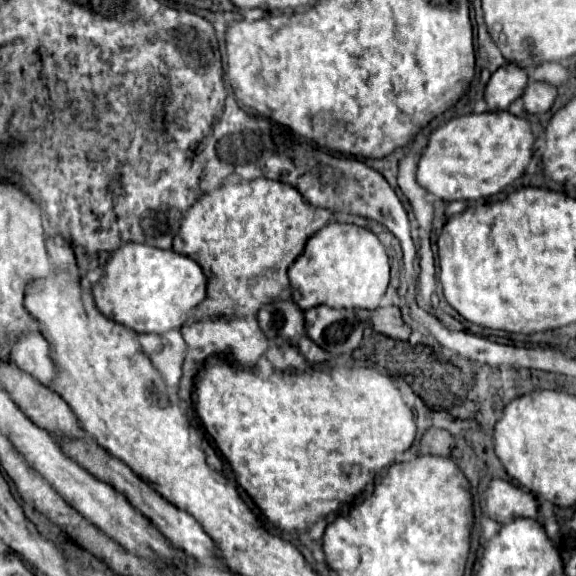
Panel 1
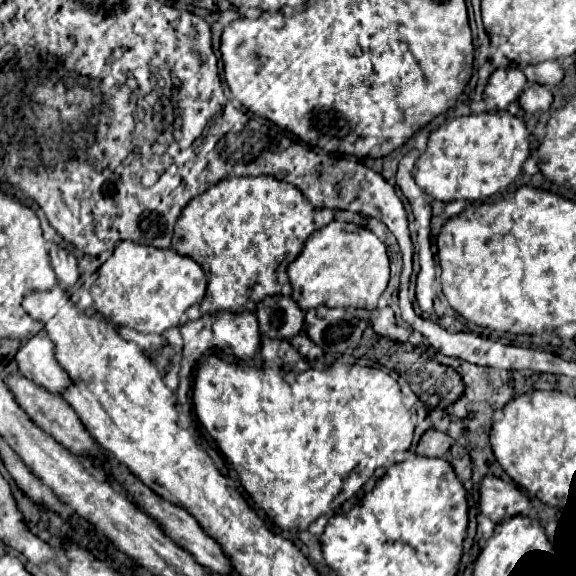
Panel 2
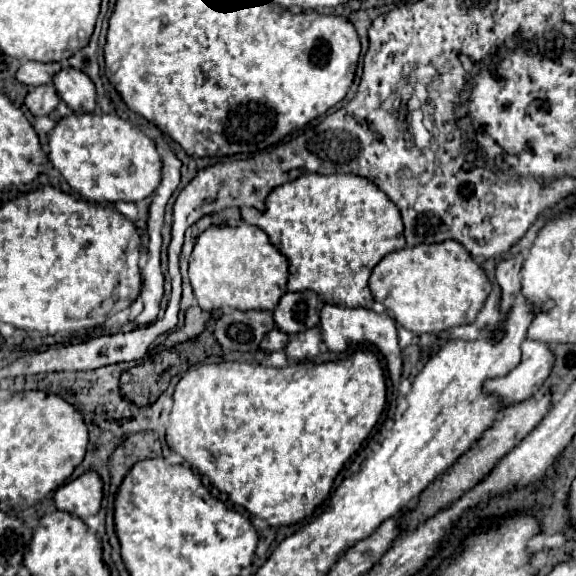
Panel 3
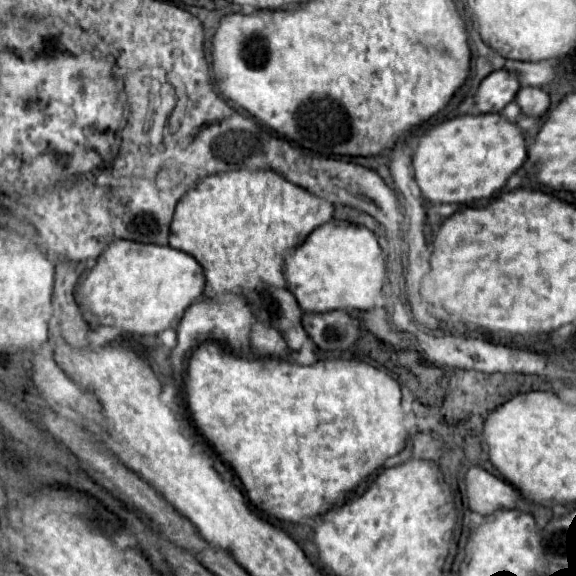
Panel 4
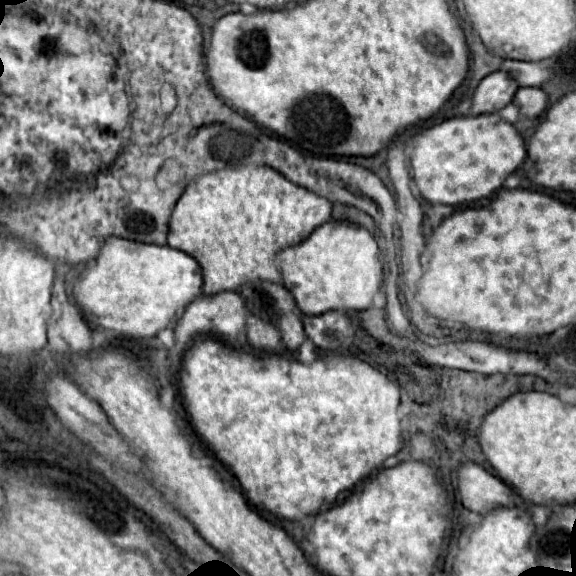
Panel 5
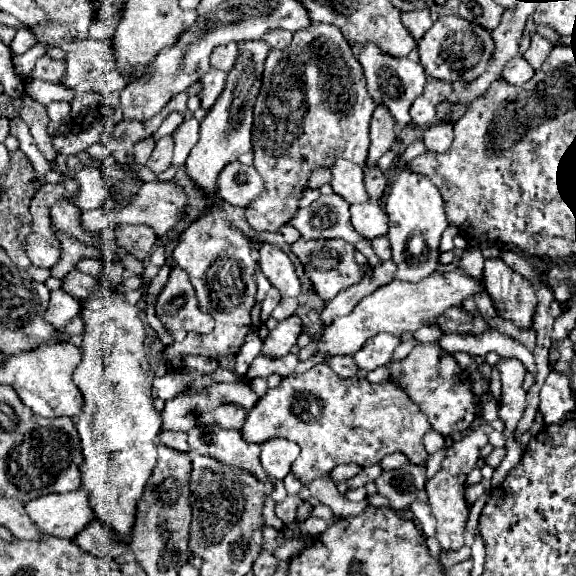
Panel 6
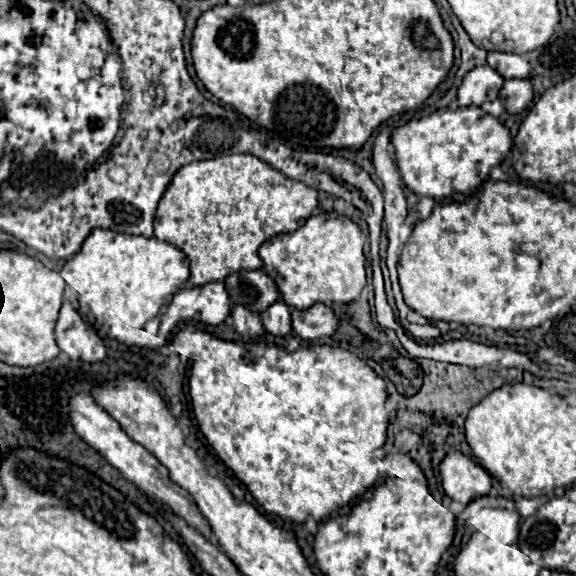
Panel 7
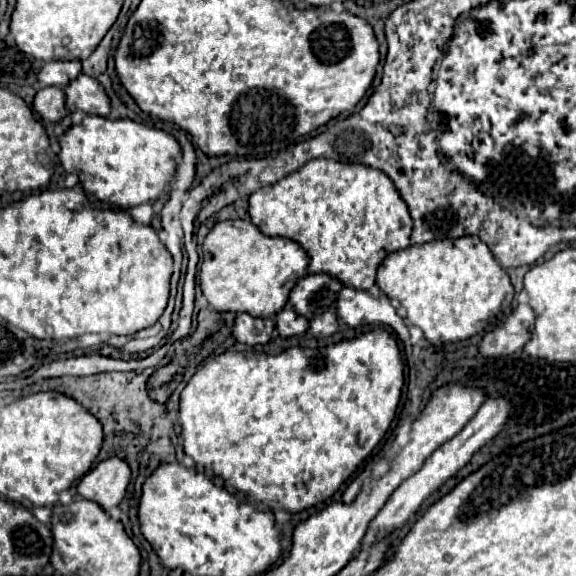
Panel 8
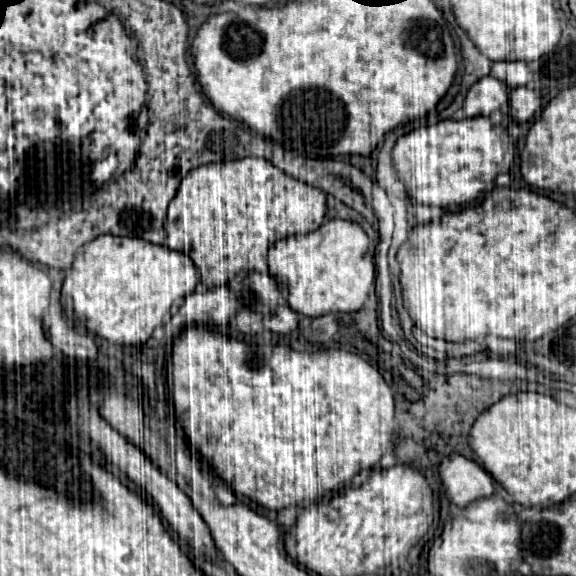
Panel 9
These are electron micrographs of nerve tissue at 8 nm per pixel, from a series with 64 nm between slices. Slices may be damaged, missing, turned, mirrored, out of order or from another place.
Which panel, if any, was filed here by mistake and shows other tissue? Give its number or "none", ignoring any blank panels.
6

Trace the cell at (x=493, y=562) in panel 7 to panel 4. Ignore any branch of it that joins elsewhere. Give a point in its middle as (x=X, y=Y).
(x=507, y=550)

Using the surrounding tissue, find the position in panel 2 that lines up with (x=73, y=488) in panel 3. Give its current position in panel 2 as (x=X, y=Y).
(x=502, y=488)

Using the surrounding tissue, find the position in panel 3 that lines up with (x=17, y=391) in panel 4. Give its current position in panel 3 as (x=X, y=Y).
(x=558, y=391)

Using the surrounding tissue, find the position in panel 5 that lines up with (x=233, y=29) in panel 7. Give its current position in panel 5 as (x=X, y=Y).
(x=245, y=37)

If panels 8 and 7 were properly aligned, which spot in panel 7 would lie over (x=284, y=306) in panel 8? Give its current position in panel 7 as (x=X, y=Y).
(x=279, y=298)

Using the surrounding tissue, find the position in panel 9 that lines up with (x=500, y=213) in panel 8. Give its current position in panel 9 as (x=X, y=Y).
(x=75, y=213)

